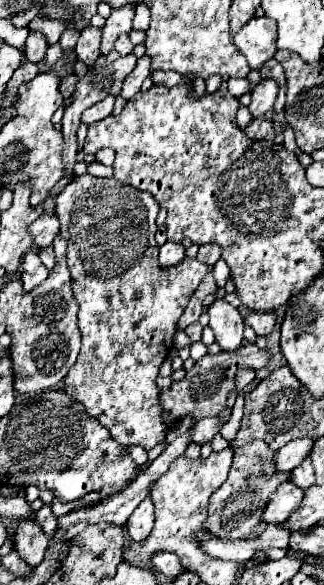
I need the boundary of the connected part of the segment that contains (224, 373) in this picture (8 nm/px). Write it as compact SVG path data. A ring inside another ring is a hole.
M256 344L242 346L242 348L238 348L238 352L220 352L216 356L206 354L202 360L198 360L194 364L192 370L186 372L184 380L174 382L170 390L162 392L160 400L162 400L164 420L166 420L168 428L172 428L172 424L176 424L186 414L190 414L194 418L218 416L226 408L228 394L236 388L238 370L250 368L250 370L258 372L258 370L262 370L268 364L268 360L270 360L270 352L268 350L260 350Z

